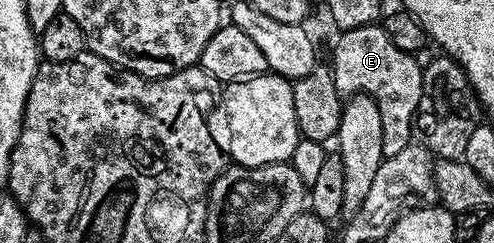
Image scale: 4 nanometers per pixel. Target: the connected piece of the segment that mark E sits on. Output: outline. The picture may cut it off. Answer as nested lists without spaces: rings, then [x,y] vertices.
[[[381,24],[344,30],[338,37],[335,47],[331,50],[329,65],[339,95],[368,94],[377,104],[377,108],[381,112],[384,151],[397,151],[412,145],[415,114],[419,110],[423,95],[424,67],[417,64],[413,54],[401,52],[401,48],[397,48],[397,44],[393,44],[393,40],[389,40],[389,32],[385,32],[385,28]]]

